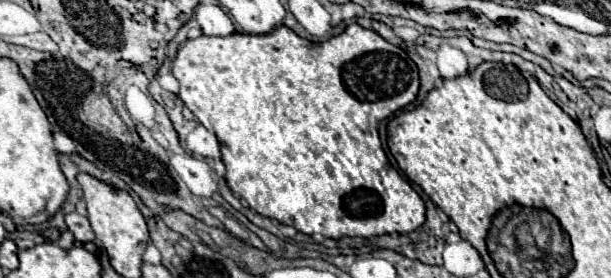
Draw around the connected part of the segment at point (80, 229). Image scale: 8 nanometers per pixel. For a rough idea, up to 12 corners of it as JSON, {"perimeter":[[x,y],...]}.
{"perimeter":[[65,215],[67,229],[79,243],[95,241],[87,217]]}

